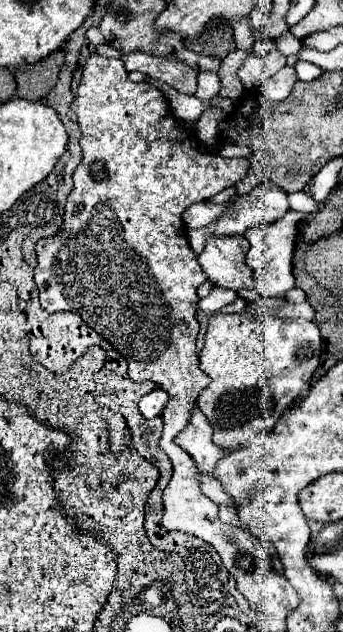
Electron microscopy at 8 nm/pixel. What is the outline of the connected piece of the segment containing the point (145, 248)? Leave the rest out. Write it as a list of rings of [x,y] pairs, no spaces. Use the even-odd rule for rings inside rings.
[[[92,54],[86,60],[72,110],[78,114],[78,122],[82,126],[80,146],[84,156],[74,172],[74,190],[68,196],[60,232],[36,244],[38,266],[34,270],[34,280],[40,292],[40,304],[46,312],[68,310],[82,316],[88,326],[110,340],[112,346],[128,360],[128,376],[132,380],[152,380],[168,392],[170,400],[162,412],[164,434],[160,438],[160,446],[174,464],[174,476],[164,490],[162,526],[192,534],[214,546],[222,564],[236,578],[238,590],[248,598],[250,606],[258,610],[260,596],[254,590],[252,574],[270,570],[270,556],[248,530],[230,526],[218,518],[218,506],[202,492],[196,462],[192,462],[190,454],[174,442],[174,438],[190,424],[200,392],[210,384],[210,378],[198,368],[196,354],[196,288],[208,278],[188,246],[182,212],[188,206],[210,200],[224,188],[234,186],[248,174],[250,162],[246,158],[228,160],[210,154],[204,146],[200,146],[192,130],[178,128],[178,122],[158,88],[148,82],[132,82],[124,62],[104,58],[100,54]]]

